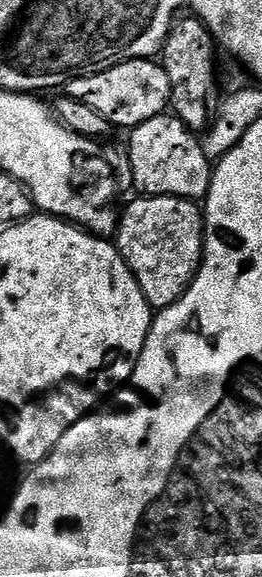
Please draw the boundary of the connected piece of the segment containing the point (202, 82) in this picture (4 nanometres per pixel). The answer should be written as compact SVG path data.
M182 16L171 26L160 51L160 65L168 72L170 106L189 130L206 132L219 110L218 74L214 71L216 39L206 25L193 16Z

